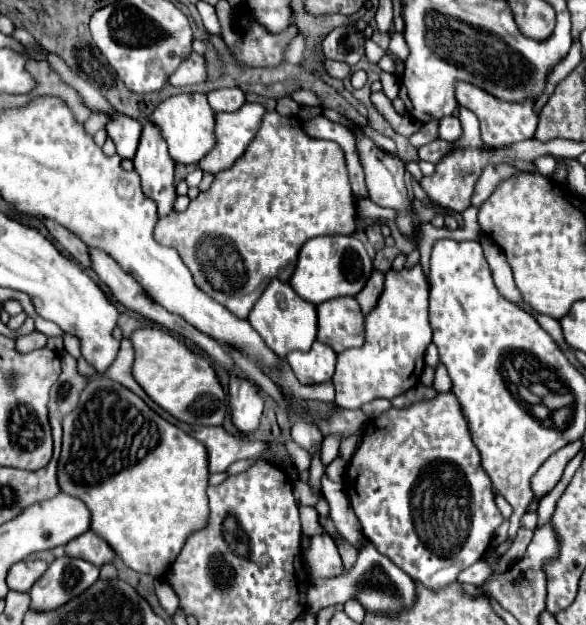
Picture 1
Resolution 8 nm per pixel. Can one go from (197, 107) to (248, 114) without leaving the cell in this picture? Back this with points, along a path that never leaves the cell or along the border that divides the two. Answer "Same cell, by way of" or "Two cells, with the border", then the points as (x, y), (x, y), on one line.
Two cells, with the border (198, 166), (198, 164), (201, 162), (201, 159), (203, 159), (203, 157), (206, 157), (215, 148), (215, 145), (217, 144), (215, 135), (216, 114)

